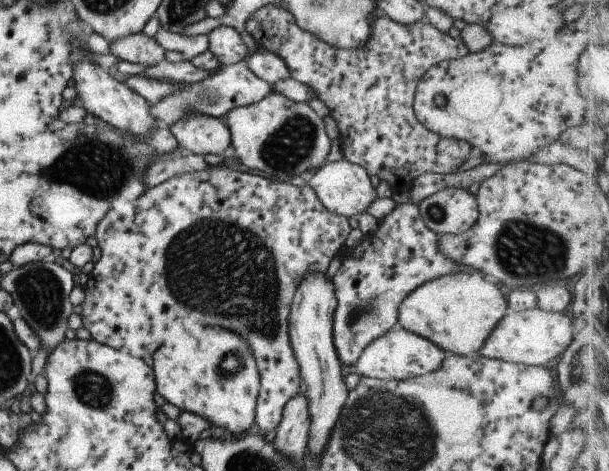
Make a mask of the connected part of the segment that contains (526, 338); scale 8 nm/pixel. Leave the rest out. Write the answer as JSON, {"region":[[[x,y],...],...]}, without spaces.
{"region":[[[538,306],[524,311],[508,311],[489,333],[477,354],[488,359],[548,367],[571,344],[575,335],[574,315],[574,310],[554,313],[540,309]]]}

